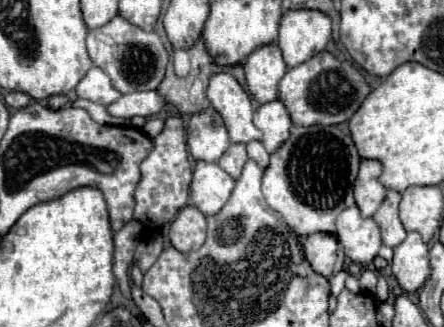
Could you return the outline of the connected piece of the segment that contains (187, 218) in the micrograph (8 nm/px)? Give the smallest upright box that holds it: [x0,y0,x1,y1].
[169,206,207,252]

